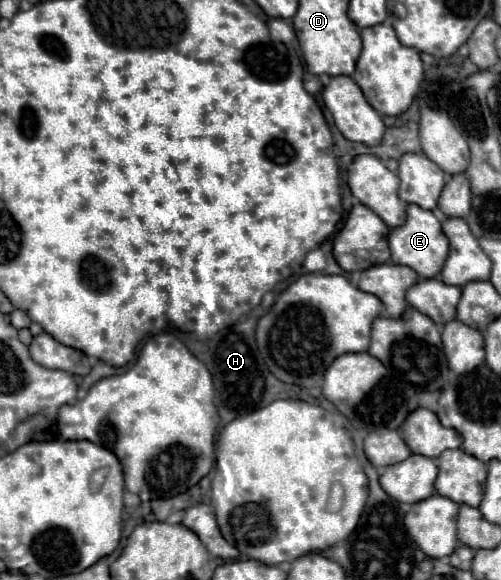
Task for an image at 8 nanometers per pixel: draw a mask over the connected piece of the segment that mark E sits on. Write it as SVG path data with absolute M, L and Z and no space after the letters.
M416 204L408 206L406 222L400 228L390 230L388 244L390 244L390 256L392 256L390 260L394 264L402 264L416 270L420 278L436 278L448 256L448 238L442 232L440 220L432 212L424 208L416 208Z

